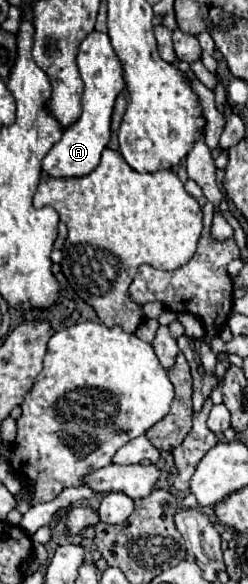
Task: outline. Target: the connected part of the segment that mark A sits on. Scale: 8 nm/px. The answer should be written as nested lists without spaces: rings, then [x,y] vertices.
[[[91,32],[79,46],[77,54],[77,66],[81,80],[85,84],[81,108],[81,118],[67,130],[63,130],[63,138],[51,148],[51,152],[43,158],[43,172],[47,172],[53,178],[83,178],[91,170],[97,168],[101,152],[105,150],[109,138],[111,138],[111,112],[117,94],[125,88],[123,80],[123,68],[113,52],[113,46],[109,42],[107,34]]]

